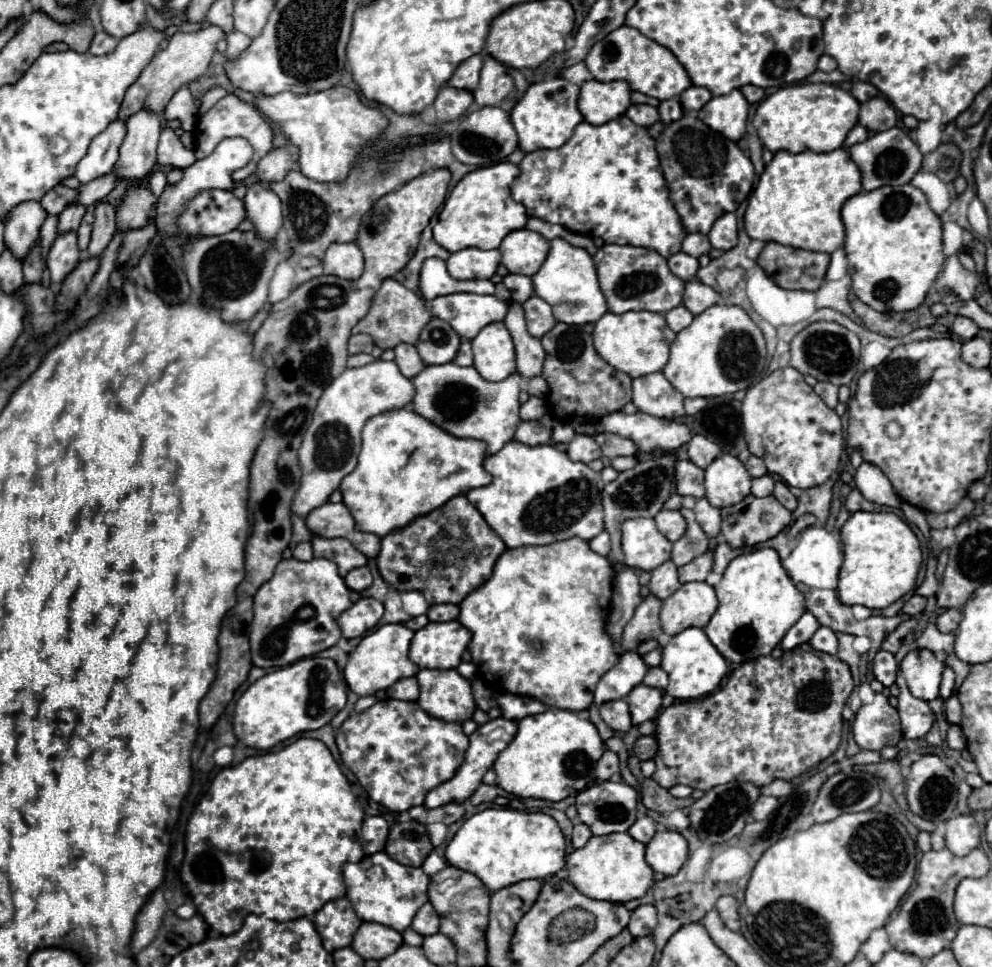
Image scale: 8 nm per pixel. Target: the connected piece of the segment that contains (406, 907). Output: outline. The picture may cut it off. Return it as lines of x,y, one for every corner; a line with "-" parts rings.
384,851
366,855
358,863
344,865
344,883
348,889
348,899
354,903
354,911
362,921
374,921
396,931
404,931
410,927
416,911
428,901
428,883
430,877
420,867
400,865
398,861
390,859

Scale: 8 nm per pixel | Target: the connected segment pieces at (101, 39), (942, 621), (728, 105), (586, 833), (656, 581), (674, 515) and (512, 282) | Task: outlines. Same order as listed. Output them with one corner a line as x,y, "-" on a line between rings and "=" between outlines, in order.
100,31
100,33
94,35
88,53
90,53
90,55
108,55
110,51
114,51
116,45
118,45
118,39
116,39
116,37
108,35
106,31
=
946,609
942,615
938,615
936,627
938,627
942,633
952,633
952,631
956,631
960,619
962,619
962,613
960,613
958,609
=
734,89
728,95
710,99
710,103
698,111
698,119
702,119
712,131
722,133
726,139
738,141
746,131
748,101
738,89
=
576,823
574,825
574,833
572,833
572,845
574,845
574,849
584,847
590,837
592,837
592,833
590,833
590,829
584,823
=
672,561
662,563
660,567
656,567
656,569
652,571
652,579
650,579
648,585
650,585
650,593
656,595
658,599
670,597
670,595
680,587
678,567
676,567
=
662,509
662,511
654,517
654,521
656,521
658,531
660,531
666,539
670,539
670,541
678,541
678,539
684,535
684,531
686,531
686,521
684,521
684,517
680,515
680,511
=
506,275
504,285
508,287
508,291
512,295
512,301
518,301
518,303
524,303
534,293
532,279
526,277
526,275

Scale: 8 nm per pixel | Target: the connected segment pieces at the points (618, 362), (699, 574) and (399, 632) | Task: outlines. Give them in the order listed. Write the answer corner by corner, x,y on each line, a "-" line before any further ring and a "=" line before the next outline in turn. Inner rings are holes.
628,311
622,315
606,313
594,325
594,347
596,353
610,363
614,369
628,373
632,379
662,371
668,361
670,343
676,339
676,333
670,331
662,313
652,311
=
706,551
704,555
692,559
684,569
686,569
684,573
686,581
704,581
706,575
712,571
712,553
=
400,623
380,625
376,631
362,637
358,647
354,651
350,651
348,665
344,667
344,679
346,679
348,687
360,697
374,695
376,691
388,689
398,679
416,675
420,667
408,659
408,647
410,647
412,637
414,637
414,631
410,631
408,627
404,627

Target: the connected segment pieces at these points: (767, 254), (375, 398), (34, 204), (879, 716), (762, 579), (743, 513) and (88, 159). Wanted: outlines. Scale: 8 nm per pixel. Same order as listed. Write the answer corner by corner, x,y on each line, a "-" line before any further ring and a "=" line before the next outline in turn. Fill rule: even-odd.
766,243
758,257
758,265
784,289
816,291
826,275
830,263
828,253
814,253
786,247
780,243
=
376,359
364,367
346,369
338,379
334,379
318,399
312,423
306,429
302,447
298,451
302,485
294,497
292,511
300,517
306,517
312,509
326,503
330,493
336,491
340,481
356,467
360,453
360,433
366,419
384,411
406,407
412,403
412,399
414,383
400,373
394,361
=
22,201
4,217
4,241
18,259
22,259
34,245
34,239
38,239
42,219
46,219
46,211
38,201
=
876,693
874,701
882,701
880,705
868,705
858,709
852,725
852,733
860,749
880,751
886,745
898,745
902,739
900,717
896,707
884,703
888,701
882,693
=
756,549
734,557
716,585
716,595
720,607
704,627
704,633
722,657
736,665
770,655
786,631
806,613
804,595
786,575
774,549
=
748,495
746,499
742,499
742,503
736,503
734,507
720,509
720,515
722,515
722,533
720,535
732,547
758,545
770,537
776,537
784,527
788,527
792,523
792,513
786,507
782,507
778,503
778,499
774,499
772,495
762,497
762,499
=
112,121
106,131
102,131
92,143
88,153
80,159
76,165
74,177
80,183
88,183
92,179
98,179
114,169
114,163
118,161
118,149
126,137
126,121

